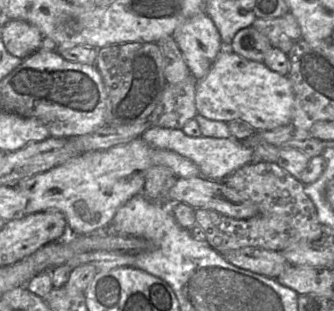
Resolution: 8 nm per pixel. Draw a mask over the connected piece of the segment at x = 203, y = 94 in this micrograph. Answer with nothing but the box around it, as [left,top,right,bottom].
[195,47,294,131]

